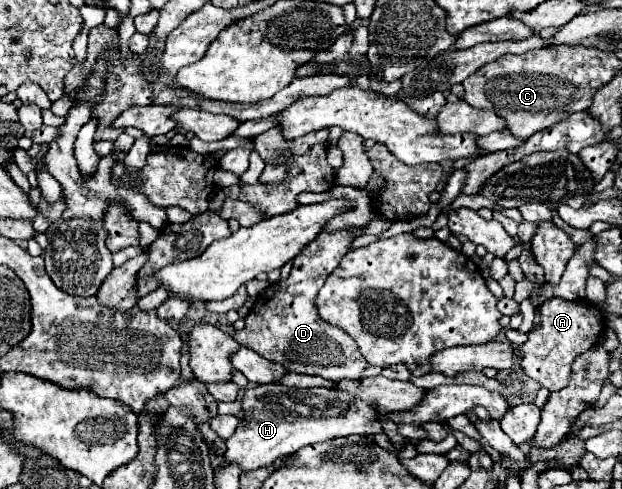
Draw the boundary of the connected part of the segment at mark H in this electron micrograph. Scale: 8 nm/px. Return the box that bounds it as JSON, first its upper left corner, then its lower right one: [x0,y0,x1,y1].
[226,383,382,471]

